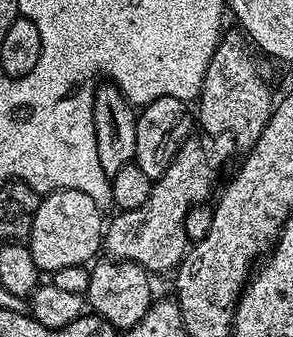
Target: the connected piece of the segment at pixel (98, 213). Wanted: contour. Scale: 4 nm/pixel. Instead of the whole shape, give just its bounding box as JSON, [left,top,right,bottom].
[28,190,104,272]

